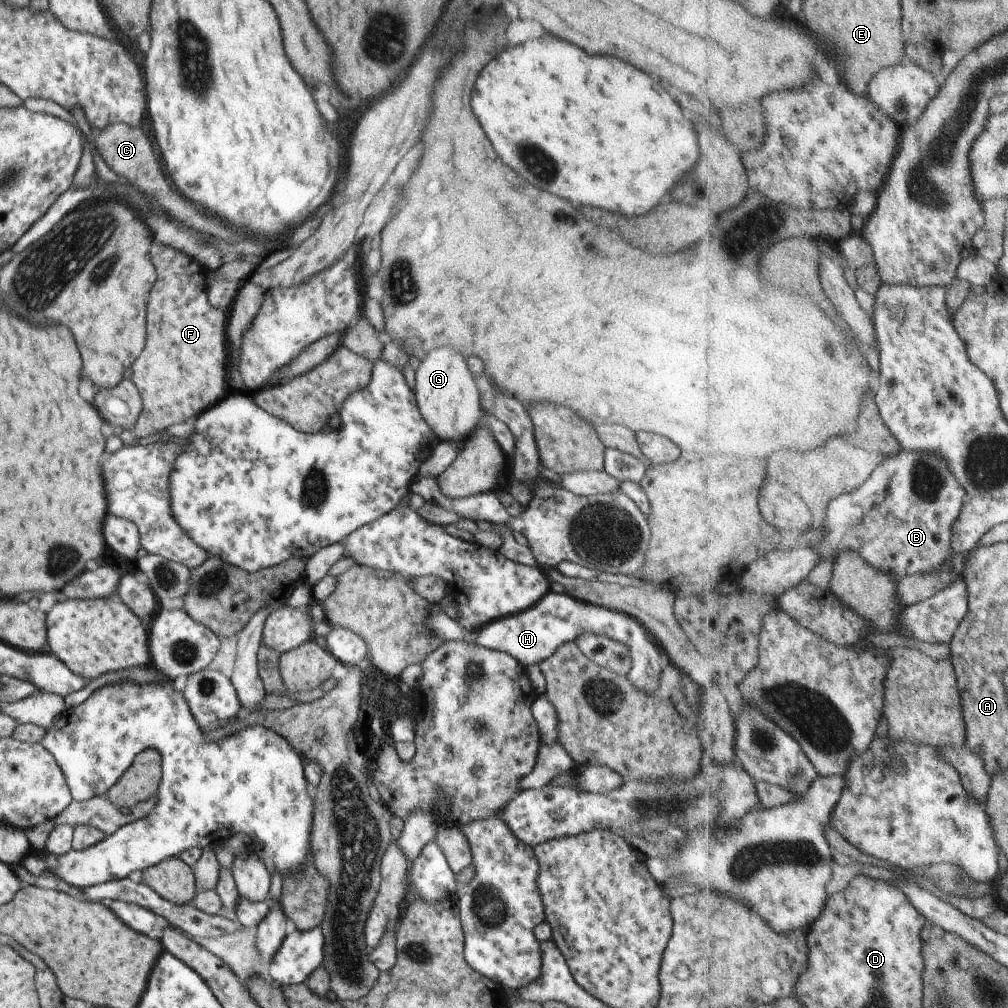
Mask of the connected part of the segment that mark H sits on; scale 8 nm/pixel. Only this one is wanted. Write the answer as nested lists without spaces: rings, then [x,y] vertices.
[[[549,590],[537,603],[522,612],[500,620],[492,620],[484,628],[478,628],[472,632],[468,632],[464,626],[460,626],[459,622],[448,617],[439,605],[429,603],[428,612],[430,612],[428,628],[432,628],[432,632],[443,643],[450,641],[474,642],[484,648],[507,652],[523,667],[539,665],[550,658],[562,644],[576,642],[584,634],[608,636],[608,638],[628,646],[632,662],[630,672],[626,676],[634,688],[639,692],[646,692],[646,694],[654,694],[654,690],[658,688],[661,669],[672,663],[666,651],[660,649],[658,643],[652,640],[652,634],[644,628],[644,625],[636,622],[628,614],[592,606],[590,603],[581,603],[566,593],[553,593]]]

